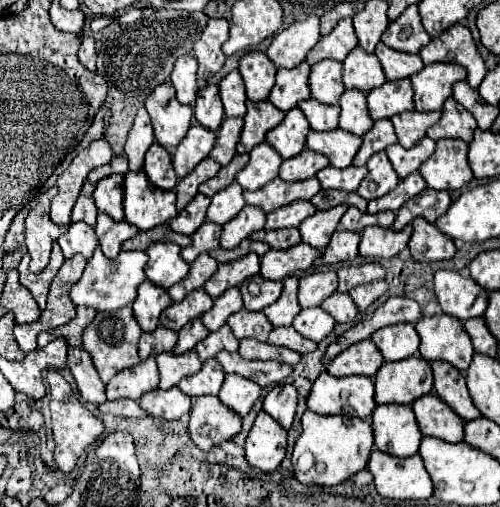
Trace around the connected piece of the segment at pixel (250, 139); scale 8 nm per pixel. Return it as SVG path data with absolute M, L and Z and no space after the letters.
M247 101L245 127L237 143L237 153L249 153L253 147L265 141L265 133L283 121L285 113L275 109L269 101Z

